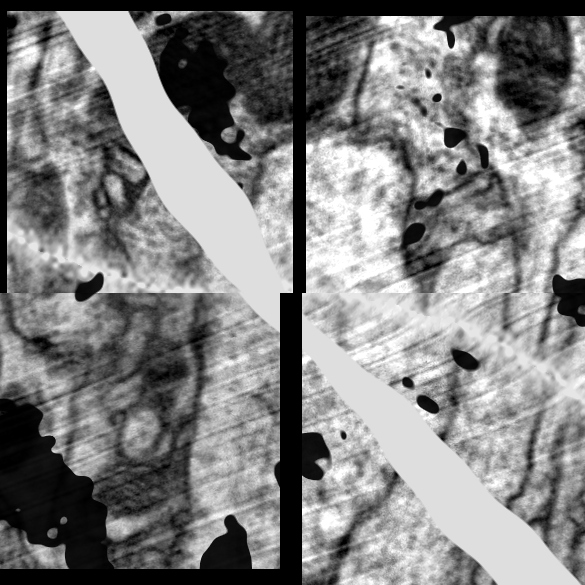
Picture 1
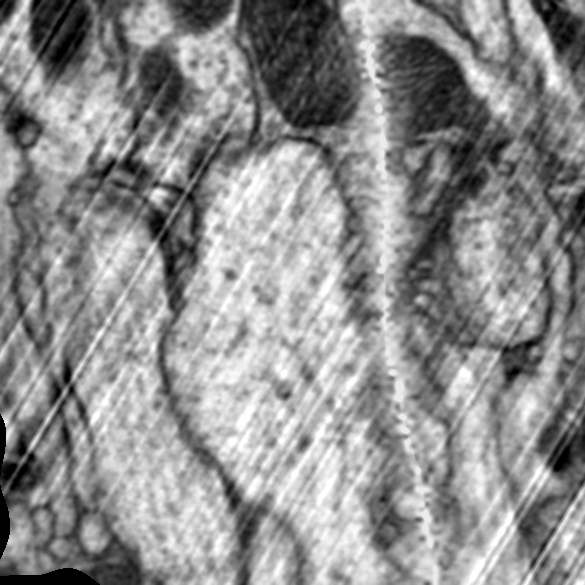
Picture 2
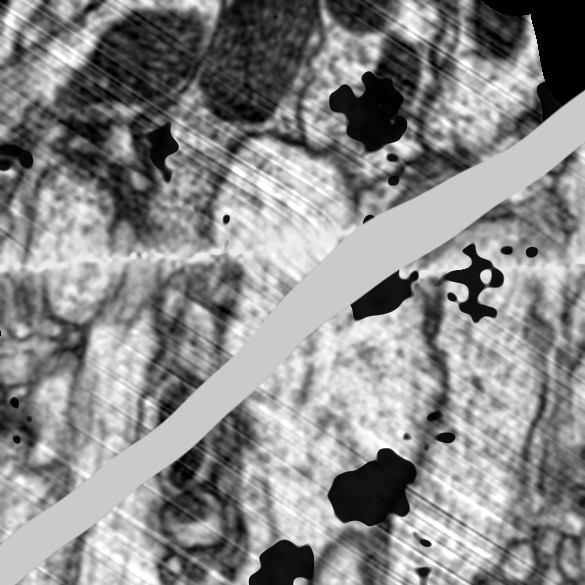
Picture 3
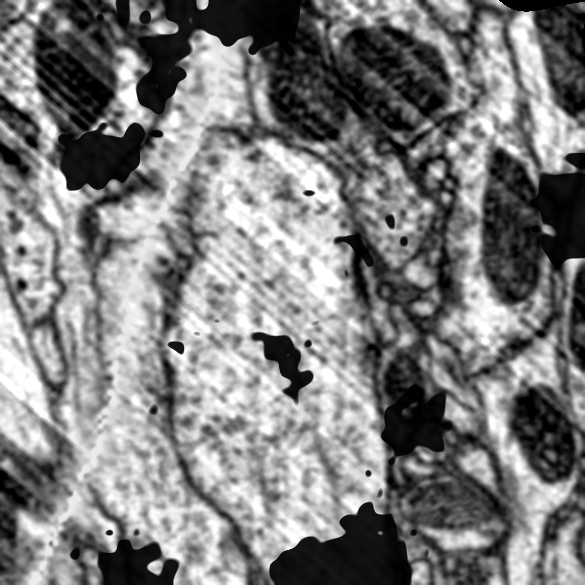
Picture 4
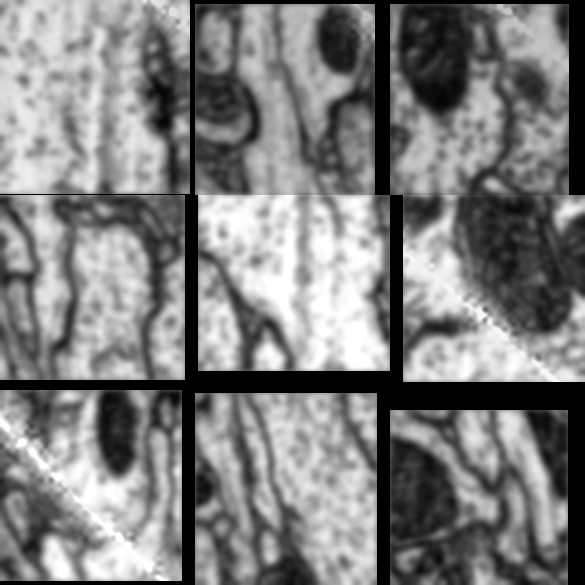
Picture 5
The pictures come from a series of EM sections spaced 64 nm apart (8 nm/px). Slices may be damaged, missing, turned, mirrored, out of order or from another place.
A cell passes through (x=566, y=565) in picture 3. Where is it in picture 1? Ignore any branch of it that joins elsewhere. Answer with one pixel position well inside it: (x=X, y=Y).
(x=578, y=513)

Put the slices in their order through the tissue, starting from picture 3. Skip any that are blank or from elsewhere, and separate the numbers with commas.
3, 2, 5, 1, 4

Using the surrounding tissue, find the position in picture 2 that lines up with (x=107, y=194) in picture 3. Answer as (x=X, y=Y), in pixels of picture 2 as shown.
(x=457, y=215)

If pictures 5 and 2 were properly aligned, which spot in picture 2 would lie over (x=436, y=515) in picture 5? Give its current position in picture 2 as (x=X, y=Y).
(x=448, y=111)

